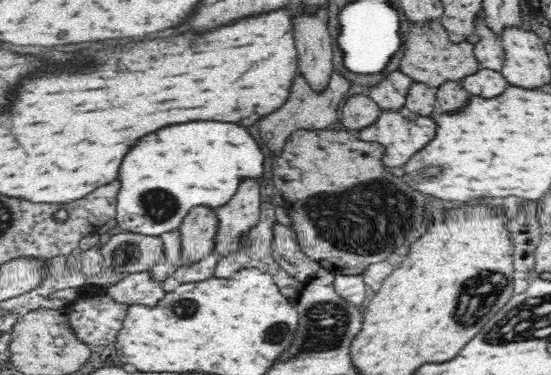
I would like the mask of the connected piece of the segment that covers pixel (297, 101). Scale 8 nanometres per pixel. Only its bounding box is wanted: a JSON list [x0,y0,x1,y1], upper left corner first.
[258,70,350,156]

